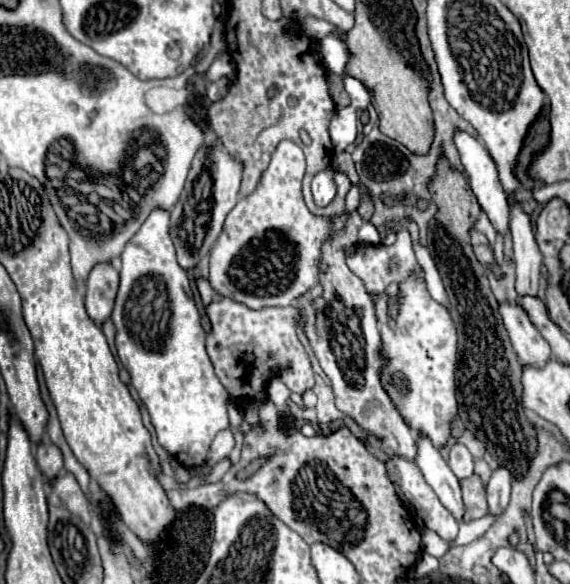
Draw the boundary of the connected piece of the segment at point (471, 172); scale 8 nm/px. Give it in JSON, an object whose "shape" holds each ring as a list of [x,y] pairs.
{"shape":[[[457,132],[455,134],[455,146],[457,146],[459,154],[461,154],[461,162],[465,166],[467,176],[469,176],[469,186],[471,186],[475,198],[479,200],[481,210],[487,214],[487,218],[491,220],[491,224],[497,230],[497,234],[505,236],[509,232],[509,206],[507,206],[505,192],[501,188],[501,182],[499,182],[499,176],[497,176],[497,168],[495,168],[493,158],[489,156],[489,152],[487,152],[487,148],[483,146],[481,140],[469,136],[467,132]]]}

